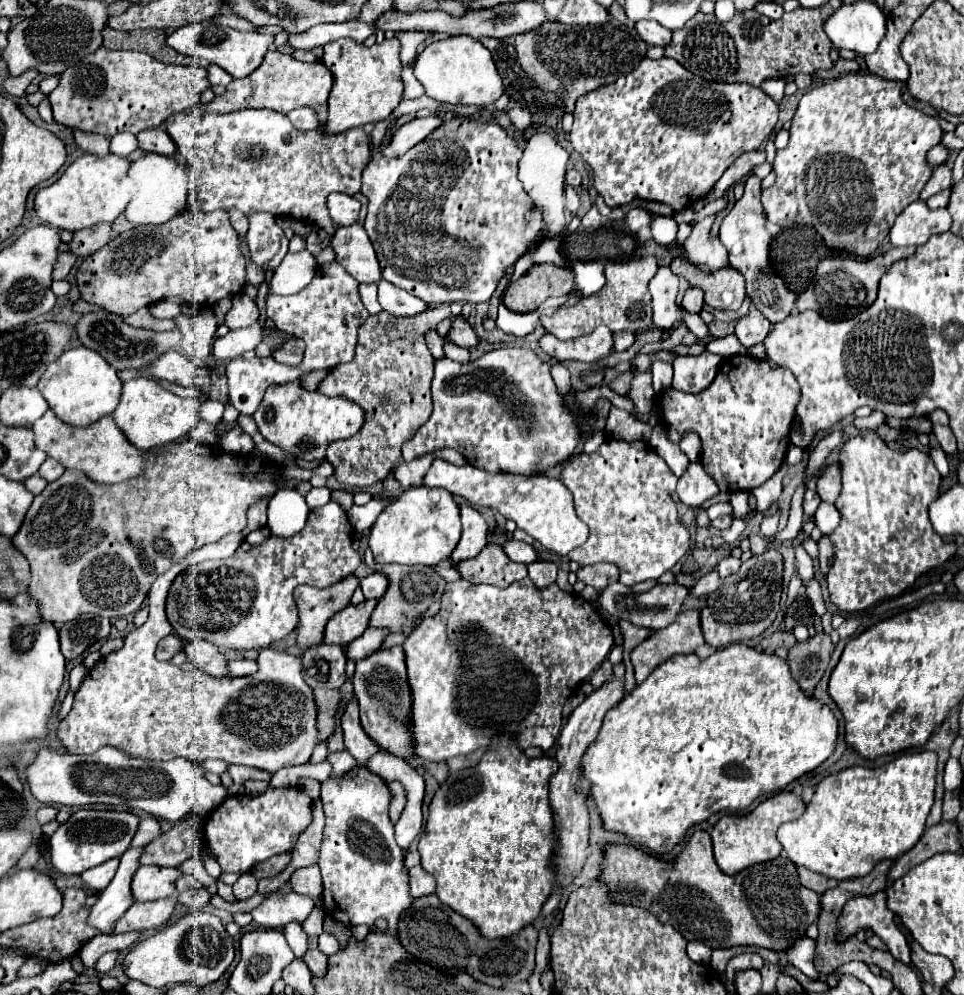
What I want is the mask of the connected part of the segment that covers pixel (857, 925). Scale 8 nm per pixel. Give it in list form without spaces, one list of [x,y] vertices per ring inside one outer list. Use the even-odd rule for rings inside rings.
[[[883,890],[871,896],[855,896],[845,904],[839,918],[841,936],[851,936],[861,928],[875,932],[875,936],[879,936],[887,944],[887,948],[899,962],[911,962],[907,938],[897,926],[895,914],[887,908],[887,894]]]

